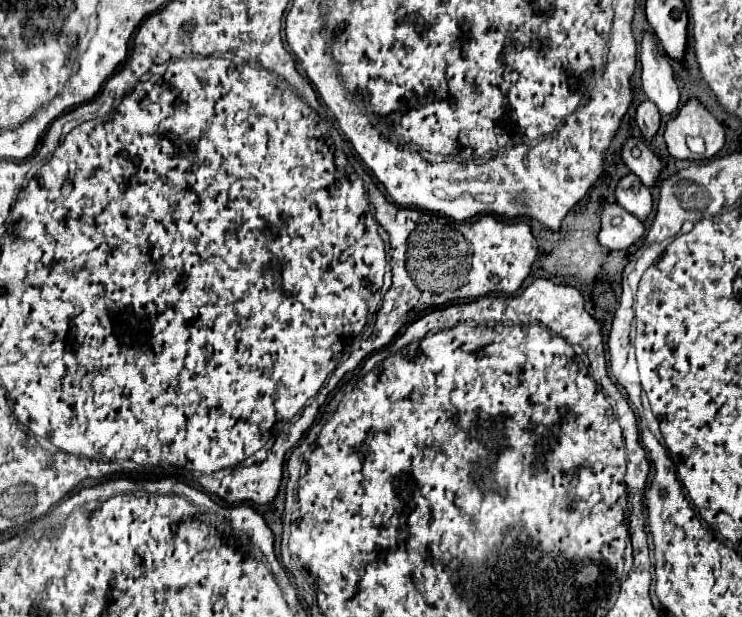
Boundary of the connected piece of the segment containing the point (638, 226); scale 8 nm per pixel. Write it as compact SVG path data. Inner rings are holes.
M605 203L601 211L599 243L607 249L627 249L643 235L643 223L617 203Z

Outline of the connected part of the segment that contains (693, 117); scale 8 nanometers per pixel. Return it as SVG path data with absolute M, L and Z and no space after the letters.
M689 97L685 101L685 105L677 111L677 115L673 115L667 121L663 139L673 157L697 161L701 155L695 155L687 149L687 145L685 145L687 135L705 139L705 143L707 143L707 151L703 155L705 159L713 157L725 143L725 129L695 97Z

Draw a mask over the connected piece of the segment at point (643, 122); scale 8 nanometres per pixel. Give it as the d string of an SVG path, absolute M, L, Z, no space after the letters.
M645 99L645 101L637 107L637 111L635 111L635 121L637 121L641 133L645 135L645 139L651 139L651 137L657 133L657 129L659 129L661 113L659 113L659 109L655 107L655 103L651 103L651 101Z

